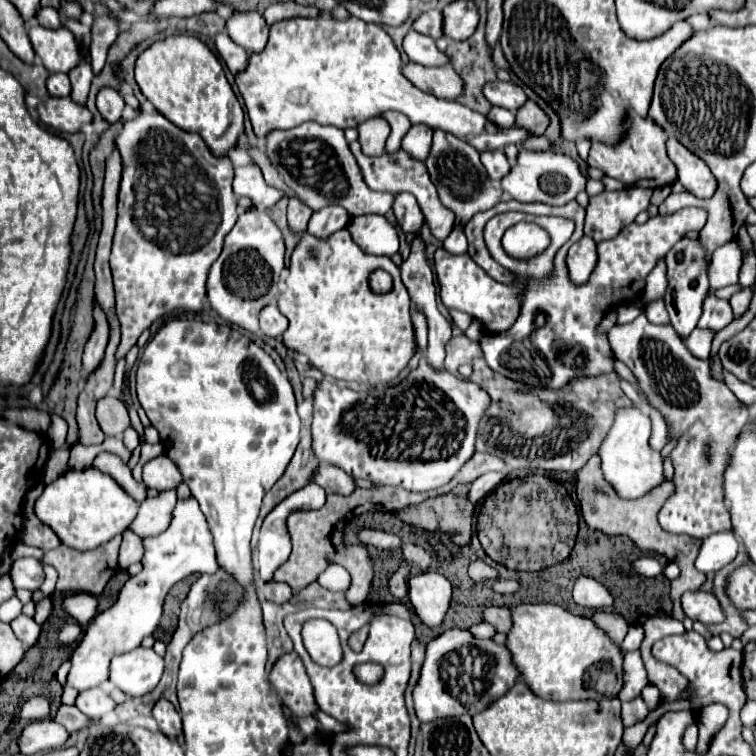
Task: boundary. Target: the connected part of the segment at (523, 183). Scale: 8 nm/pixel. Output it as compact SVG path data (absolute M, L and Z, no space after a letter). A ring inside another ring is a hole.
M522 148L516 166L502 178L500 186L508 196L512 196L518 202L542 202L550 206L564 206L570 200L574 200L578 192L584 192L586 182L588 182L586 174L580 170L578 162L568 154L552 150L534 152ZM542 178L544 178L544 190L542 190Z

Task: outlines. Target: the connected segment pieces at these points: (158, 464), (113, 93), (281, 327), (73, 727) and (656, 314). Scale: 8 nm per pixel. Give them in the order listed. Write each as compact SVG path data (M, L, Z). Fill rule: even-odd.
M160 454L144 464L142 480L148 488L160 490L160 488L176 488L182 482L182 476L170 458L166 454Z
M102 88L96 96L96 106L98 106L98 112L102 114L102 118L110 124L114 124L122 118L124 100L118 94L118 90L114 90L114 88Z
M270 302L266 304L262 310L260 310L260 330L266 334L266 336L280 336L284 330L288 328L288 320L280 314L280 310L276 308L276 302Z
M64 704L58 708L54 720L56 720L58 724L62 724L68 732L82 730L82 728L86 728L86 726L90 724L88 716L84 716L76 706L64 706Z
M662 300L650 302L650 304L646 306L644 314L646 314L646 318L648 318L652 324L670 324L670 318L668 318L668 312L666 312Z

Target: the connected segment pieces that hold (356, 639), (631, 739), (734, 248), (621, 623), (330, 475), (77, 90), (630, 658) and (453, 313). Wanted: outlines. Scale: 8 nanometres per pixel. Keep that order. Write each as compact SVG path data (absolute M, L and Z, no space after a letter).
M366 625L349 637L348 645L354 652L360 652L360 650L362 650L368 636L368 628L369 626Z
M648 715L644 722L638 722L638 724L634 724L634 726L628 726L626 730L624 730L624 744L628 744L632 750L636 750L636 746L642 742L642 738L644 738L644 734L646 734L648 728L650 728L650 724L656 719L653 715Z
M736 240L722 244L712 254L712 288L722 288L738 282L742 264L742 250Z
M596 612L594 622L600 628L604 628L604 632L608 632L608 636L612 636L612 640L616 640L616 644L620 644L628 632L628 622L616 612Z
M320 464L314 472L310 482L322 486L328 494L342 494L348 496L356 490L356 480L348 476L342 468L332 466L332 464Z
M90 60L88 64L82 64L80 68L74 68L74 72L68 74L70 82L72 82L72 94L70 98L78 104L86 104L86 98L88 98L88 92L90 92L90 82L92 82L92 68L90 68Z
M638 650L626 652L624 674L626 674L626 682L624 682L624 688L620 690L620 700L628 702L628 700L634 700L636 696L640 696L642 688L648 684L646 670L644 670L644 664L642 664L642 658L640 658Z
M448 310L450 317L453 323L464 332L468 326L470 326L470 322L472 322L472 318L466 314L466 312L458 312L458 310Z

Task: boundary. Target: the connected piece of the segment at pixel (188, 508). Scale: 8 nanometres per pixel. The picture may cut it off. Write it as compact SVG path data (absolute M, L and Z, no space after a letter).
M194 496L176 500L170 526L164 530L164 534L168 534L168 542L164 544L154 544L156 542L154 536L142 540L144 544L144 556L140 560L142 572L132 576L122 586L114 606L98 614L88 624L82 642L72 652L72 668L66 676L66 686L72 686L76 690L86 690L86 688L94 688L102 684L108 678L108 666L110 666L112 656L116 652L130 652L142 642L144 636L150 636L156 630L160 616L162 616L164 598L176 582L196 572L208 574L208 572L218 570L210 528Z

